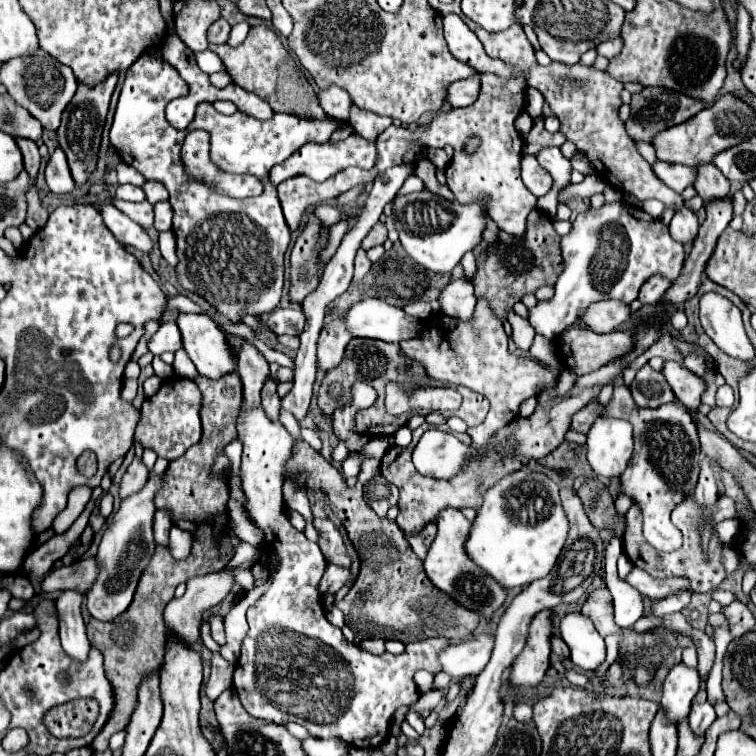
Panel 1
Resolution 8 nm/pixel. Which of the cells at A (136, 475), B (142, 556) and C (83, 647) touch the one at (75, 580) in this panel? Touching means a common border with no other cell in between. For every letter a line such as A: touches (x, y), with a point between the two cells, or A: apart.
A: apart
B: touches (97, 575)
C: touches (73, 590)

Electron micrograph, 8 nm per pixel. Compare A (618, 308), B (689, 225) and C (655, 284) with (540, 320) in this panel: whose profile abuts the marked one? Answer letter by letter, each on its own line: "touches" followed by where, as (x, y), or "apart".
A: touches (600, 300)
B: touches (674, 236)
C: touches (652, 276)

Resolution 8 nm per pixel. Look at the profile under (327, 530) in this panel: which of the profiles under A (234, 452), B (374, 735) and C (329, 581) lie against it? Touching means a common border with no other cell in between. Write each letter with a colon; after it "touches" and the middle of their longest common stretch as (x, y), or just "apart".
A: apart
B: touches (321, 552)
C: touches (338, 564)

